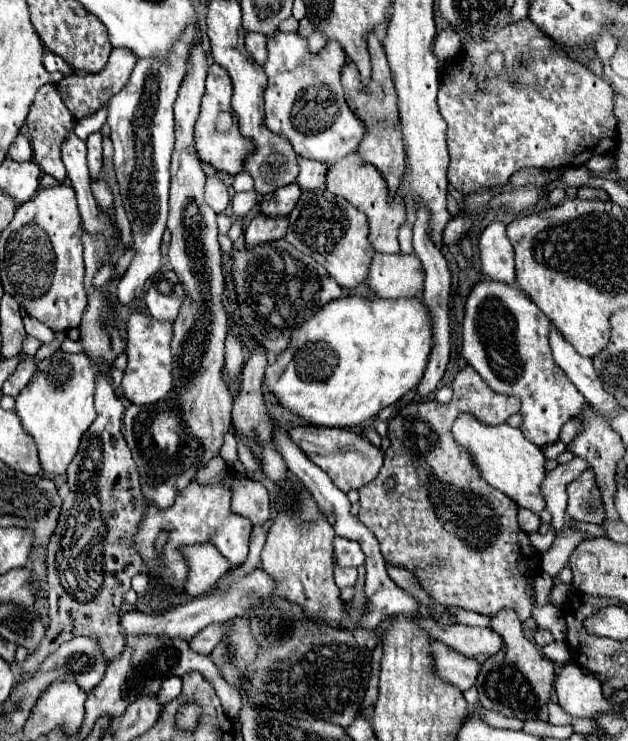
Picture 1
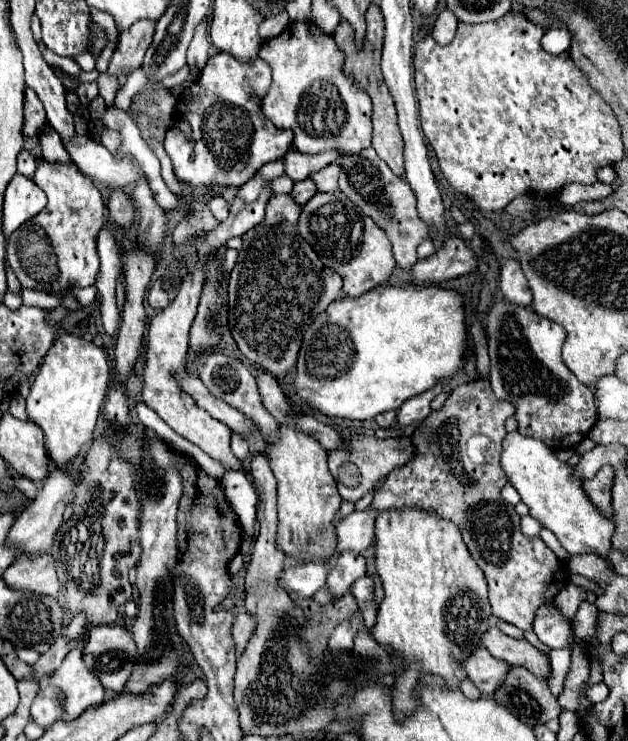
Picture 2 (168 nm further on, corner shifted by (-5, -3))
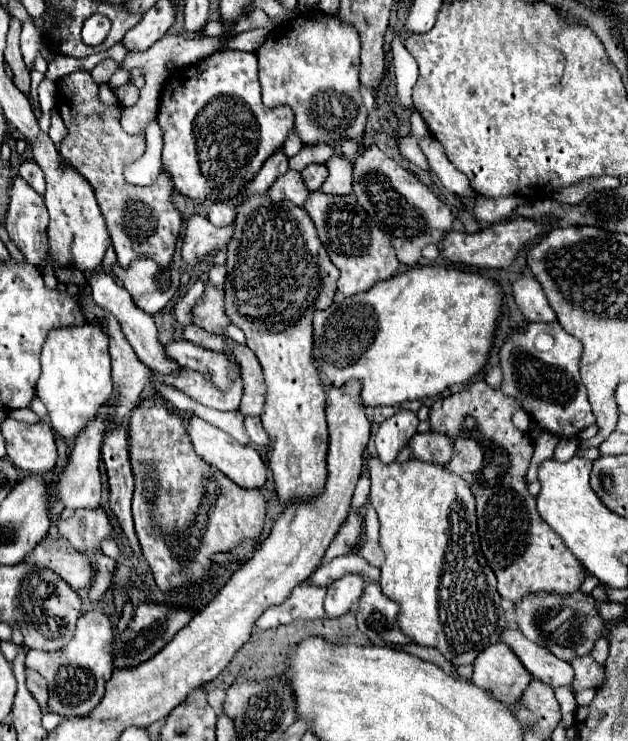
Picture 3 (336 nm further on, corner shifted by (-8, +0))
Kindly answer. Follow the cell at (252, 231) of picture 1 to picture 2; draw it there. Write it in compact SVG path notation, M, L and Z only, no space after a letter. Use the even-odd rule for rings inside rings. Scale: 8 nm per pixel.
M273 195L267 203L265 223L271 223L271 225L277 225L281 221L297 223L299 213L301 213L301 207L299 203L295 203L291 195Z

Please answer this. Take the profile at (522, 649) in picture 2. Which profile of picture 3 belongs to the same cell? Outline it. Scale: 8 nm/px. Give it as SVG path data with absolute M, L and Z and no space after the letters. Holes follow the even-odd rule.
M506 628L502 632L502 642L510 646L510 650L518 656L518 660L524 664L524 668L538 680L550 684L552 688L558 686L570 686L574 680L574 670L568 662L556 658L550 650L544 646L538 646L536 642L528 640L522 630L510 630Z

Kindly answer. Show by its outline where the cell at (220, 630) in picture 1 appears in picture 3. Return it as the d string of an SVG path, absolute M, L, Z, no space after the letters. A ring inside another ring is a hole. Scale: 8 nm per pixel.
M308 582L296 586L292 590L292 594L278 606L270 606L258 620L256 620L256 628L258 630L268 630L268 628L276 628L278 624L288 624L294 622L298 618L302 620L316 620L316 618L324 618L324 588L320 586L310 586Z

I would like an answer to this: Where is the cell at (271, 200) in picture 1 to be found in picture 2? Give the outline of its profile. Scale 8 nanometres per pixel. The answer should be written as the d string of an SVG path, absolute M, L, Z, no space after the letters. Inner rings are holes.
M305 179L305 181L295 183L295 187L293 187L293 191L291 191L293 199L295 199L299 205L305 205L315 193L317 193L317 189L315 189L315 183L313 183L311 179Z

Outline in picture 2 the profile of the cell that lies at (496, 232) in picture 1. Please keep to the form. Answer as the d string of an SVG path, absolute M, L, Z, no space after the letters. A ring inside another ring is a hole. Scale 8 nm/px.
M509 259L501 269L501 293L513 305L531 307L533 293L527 285L527 279L521 271L519 261L515 261L515 259Z

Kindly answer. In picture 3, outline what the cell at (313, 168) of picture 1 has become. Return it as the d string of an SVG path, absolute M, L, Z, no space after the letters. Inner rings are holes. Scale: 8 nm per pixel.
M332 156L326 162L328 178L322 184L326 194L352 194L352 162L344 156Z

